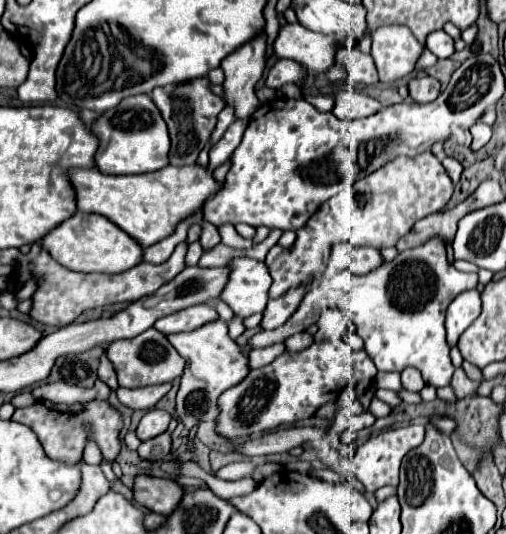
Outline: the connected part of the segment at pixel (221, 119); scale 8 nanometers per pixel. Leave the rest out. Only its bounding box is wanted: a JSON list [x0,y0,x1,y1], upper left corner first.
[208,107,234,145]

